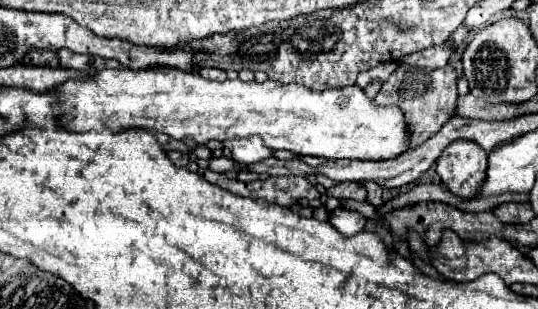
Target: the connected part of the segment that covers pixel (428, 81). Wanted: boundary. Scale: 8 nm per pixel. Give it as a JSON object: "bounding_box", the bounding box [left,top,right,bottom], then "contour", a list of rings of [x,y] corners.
{"bounding_box":[374,66,456,150],"contour":[[[452,66],[430,70],[430,68],[398,68],[380,88],[378,96],[374,98],[376,104],[398,104],[406,116],[406,124],[410,124],[410,150],[418,144],[424,144],[430,136],[434,136],[446,120],[456,114],[456,72]]]}

